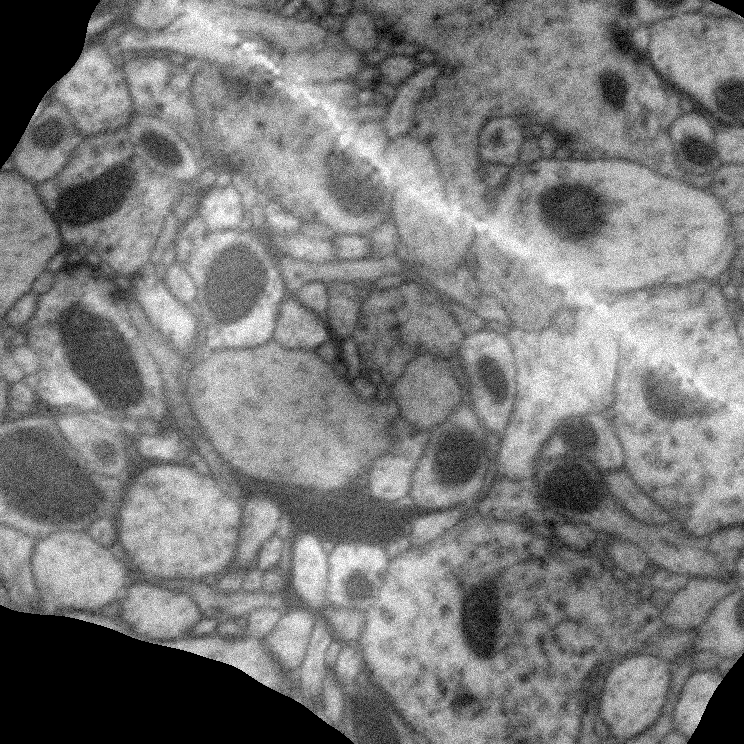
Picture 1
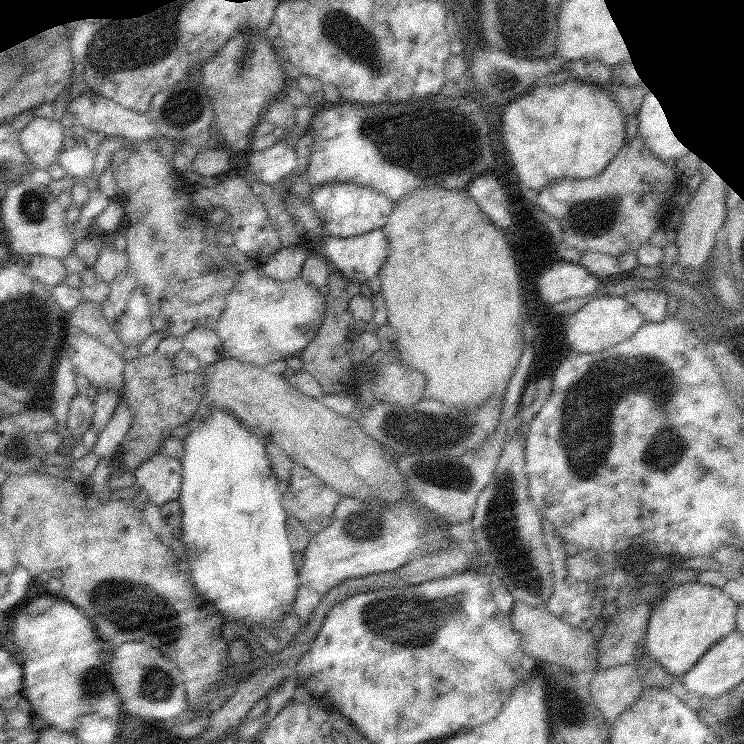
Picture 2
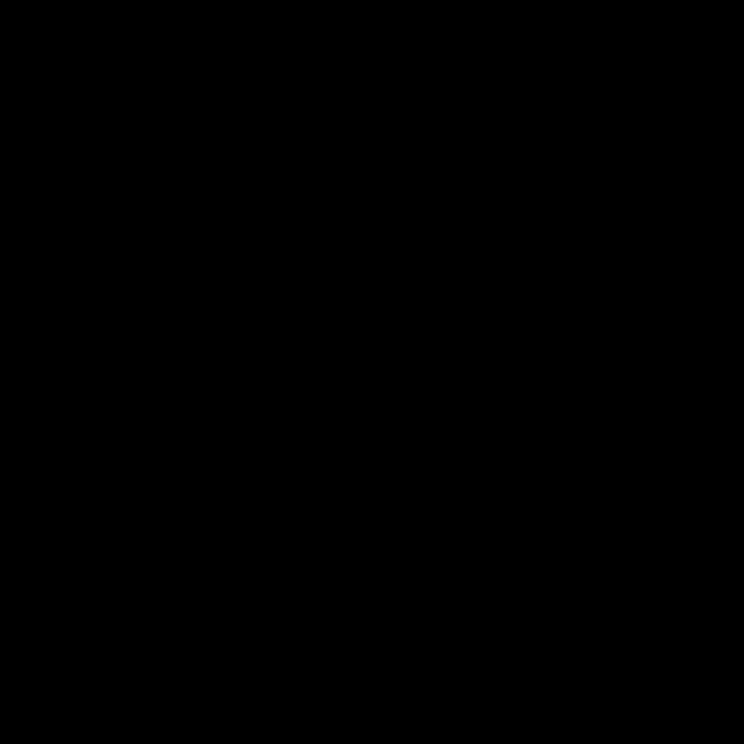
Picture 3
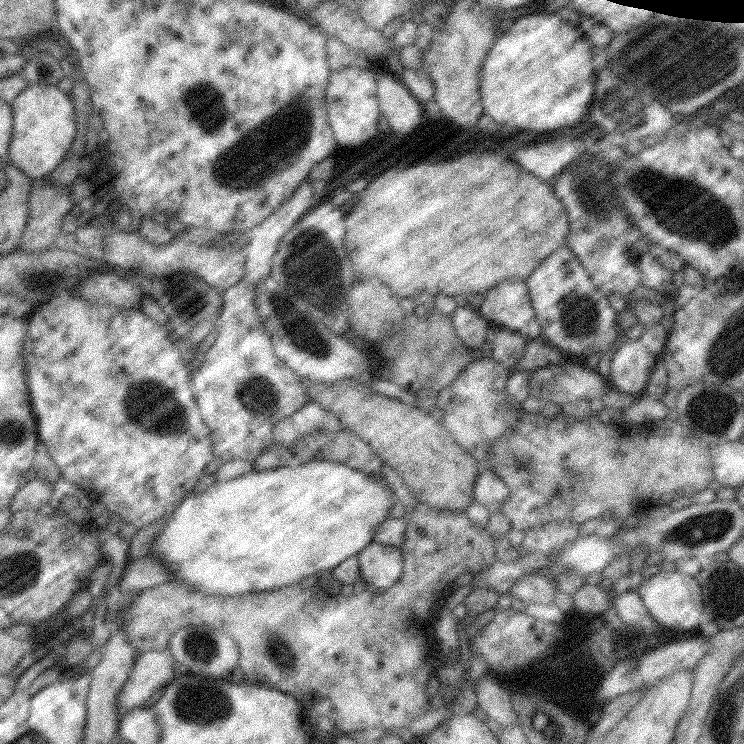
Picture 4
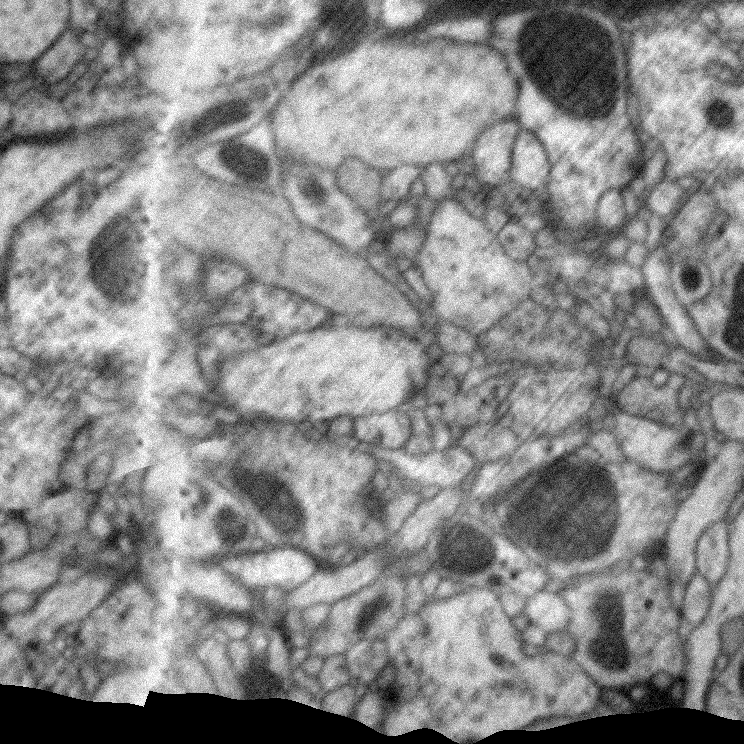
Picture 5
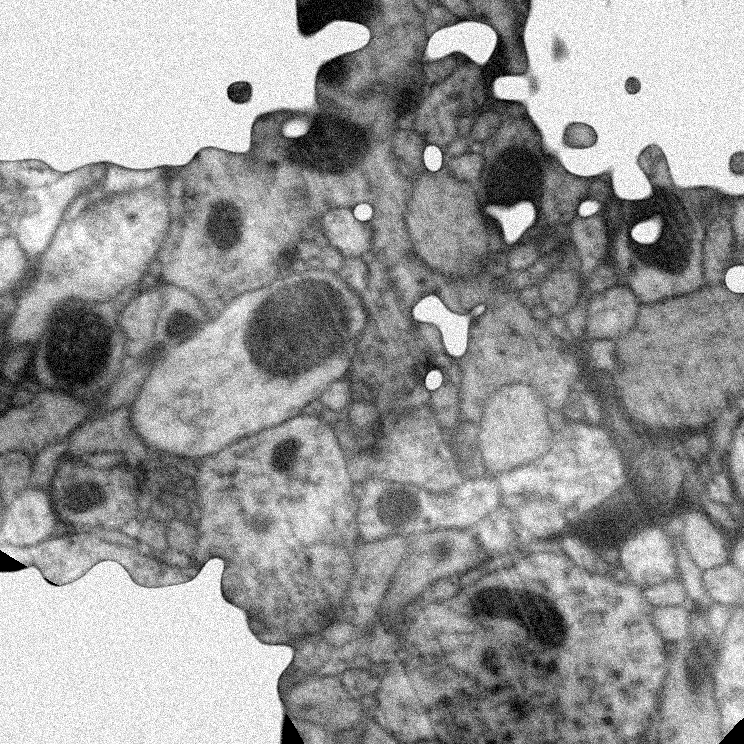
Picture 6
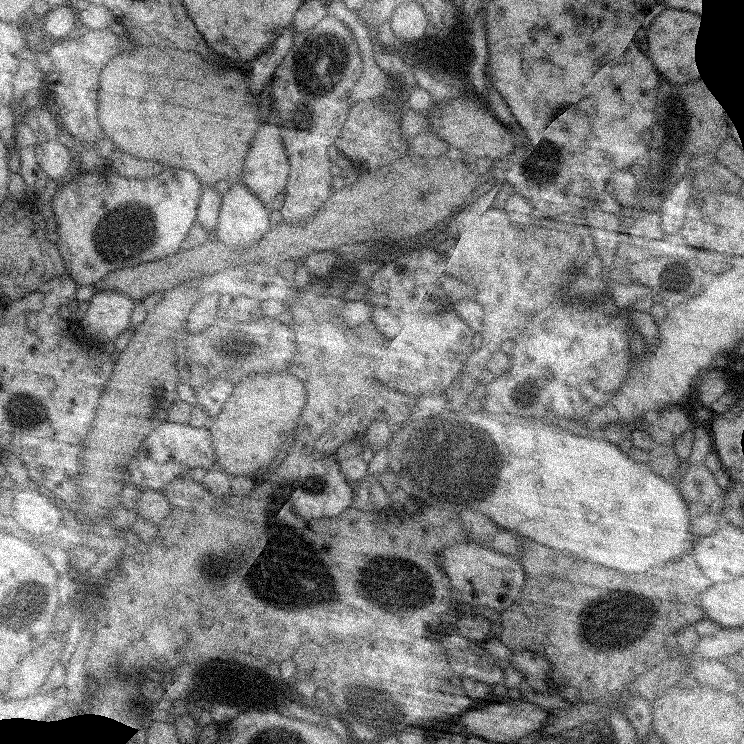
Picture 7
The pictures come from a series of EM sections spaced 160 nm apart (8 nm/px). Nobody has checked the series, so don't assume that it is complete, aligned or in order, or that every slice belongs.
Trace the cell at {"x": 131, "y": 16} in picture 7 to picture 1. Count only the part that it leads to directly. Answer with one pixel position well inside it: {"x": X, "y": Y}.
{"x": 40, "y": 483}

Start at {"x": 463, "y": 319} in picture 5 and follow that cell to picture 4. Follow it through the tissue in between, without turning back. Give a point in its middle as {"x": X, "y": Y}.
{"x": 479, "y": 412}

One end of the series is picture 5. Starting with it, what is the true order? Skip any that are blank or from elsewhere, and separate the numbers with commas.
5, 2, 4, 1, 6, 7

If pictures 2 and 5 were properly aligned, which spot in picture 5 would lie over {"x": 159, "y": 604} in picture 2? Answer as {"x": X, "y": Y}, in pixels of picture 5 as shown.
{"x": 266, "y": 477}

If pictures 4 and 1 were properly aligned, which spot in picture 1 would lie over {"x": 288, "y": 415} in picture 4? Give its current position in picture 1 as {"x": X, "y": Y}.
{"x": 538, "y": 326}

